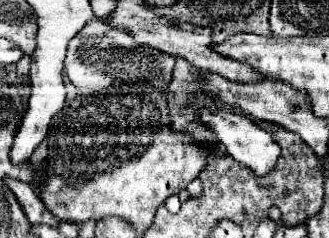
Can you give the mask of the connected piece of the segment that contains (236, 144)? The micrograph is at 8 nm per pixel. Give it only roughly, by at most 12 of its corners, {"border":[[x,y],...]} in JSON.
{"border":[[220,109],[198,115],[226,151],[256,175],[280,157],[268,131]]}

